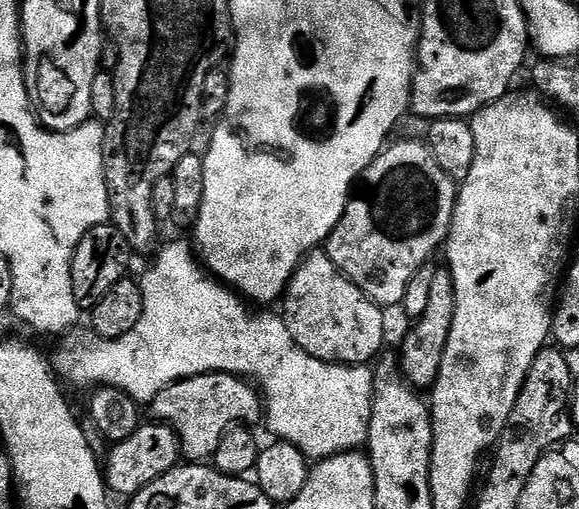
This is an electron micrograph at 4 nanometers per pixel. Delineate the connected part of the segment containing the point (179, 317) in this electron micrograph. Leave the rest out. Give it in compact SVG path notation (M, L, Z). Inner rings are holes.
M188 239L186 240L173 240L170 244L162 243L159 251L152 257L154 260L153 265L149 268L149 273L143 278L140 277L139 283L143 290L143 318L139 318L135 330L131 330L131 334L123 334L123 338L118 340L105 340L101 336L92 334L86 334L86 336L77 336L78 334L66 335L60 341L60 344L62 343L61 349L54 356L51 356L51 364L55 369L56 375L66 385L68 385L67 383L74 384L77 388L89 388L88 390L96 389L98 386L118 388L123 390L133 400L136 400L138 405L145 406L153 401L155 394L159 394L159 390L163 390L168 384L174 384L176 380L186 380L192 376L202 376L208 372L226 372L232 376L242 377L246 381L259 386L260 395L263 397L263 424L266 424L277 435L274 437L278 441L294 444L310 461L325 460L329 456L334 456L340 452L352 452L360 449L369 438L371 406L373 405L373 368L356 364L328 364L311 354L307 354L298 346L295 338L291 338L291 330L287 330L285 321L280 315L272 316L269 313L272 311L269 310L254 310L229 285L221 283L215 276L210 276L203 267L194 245Z

